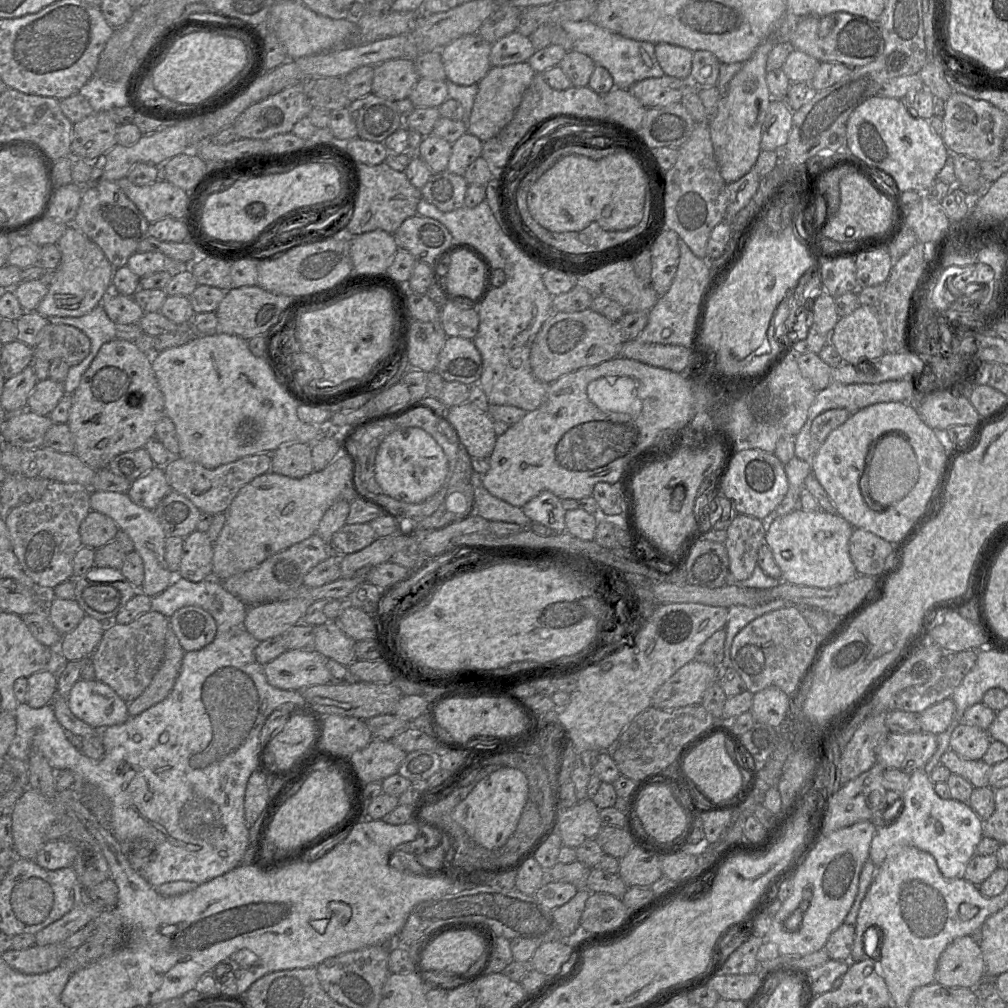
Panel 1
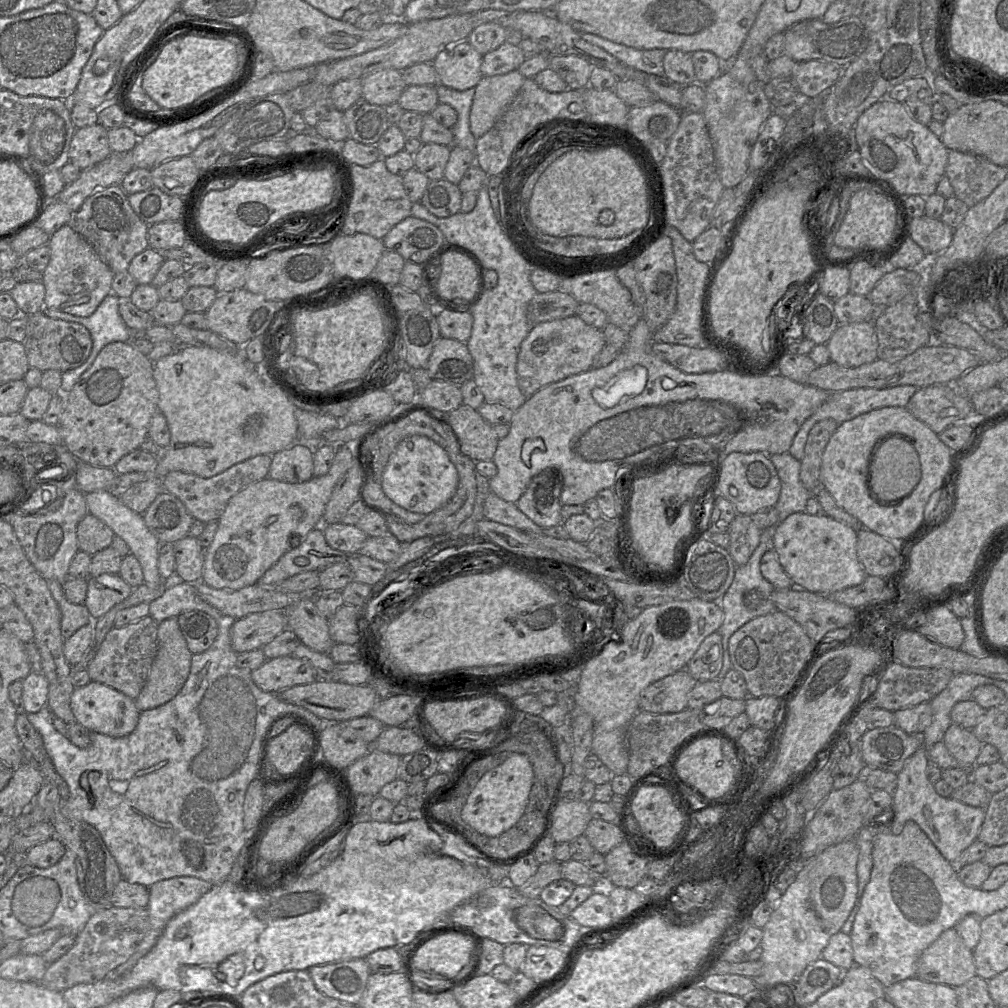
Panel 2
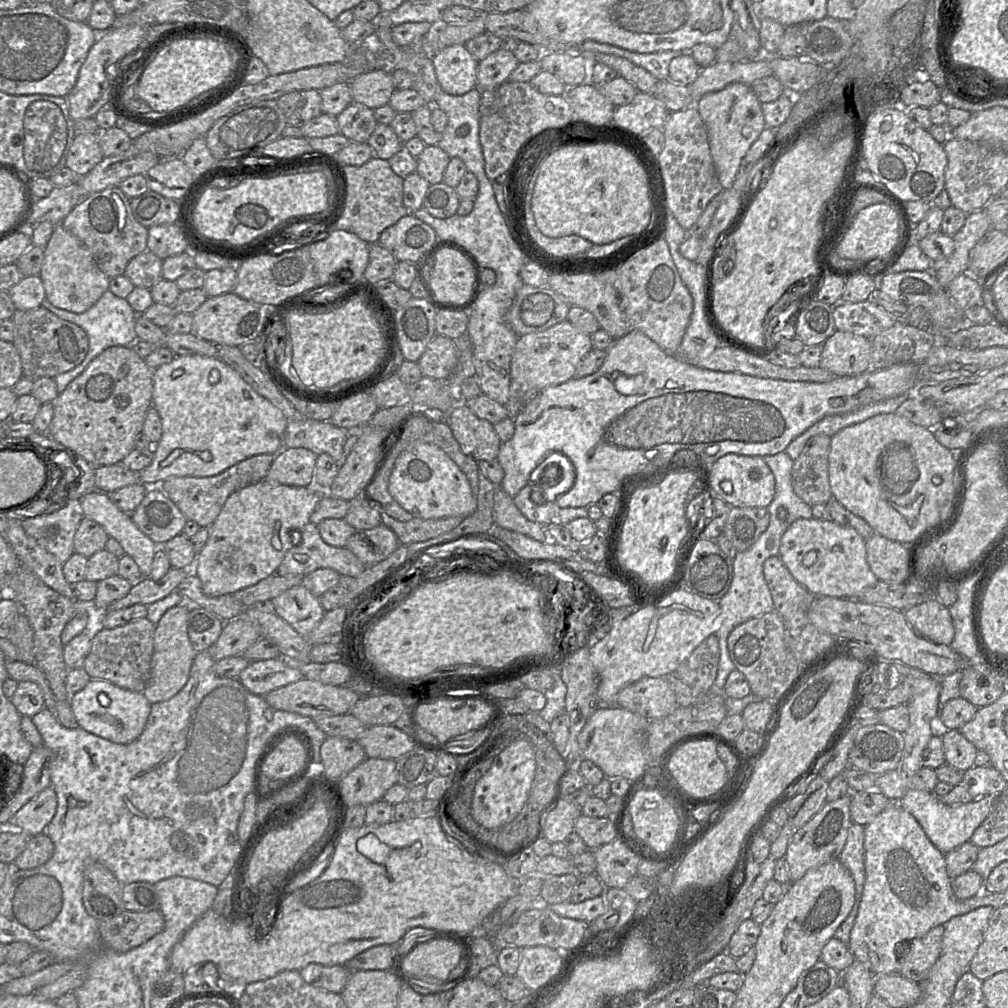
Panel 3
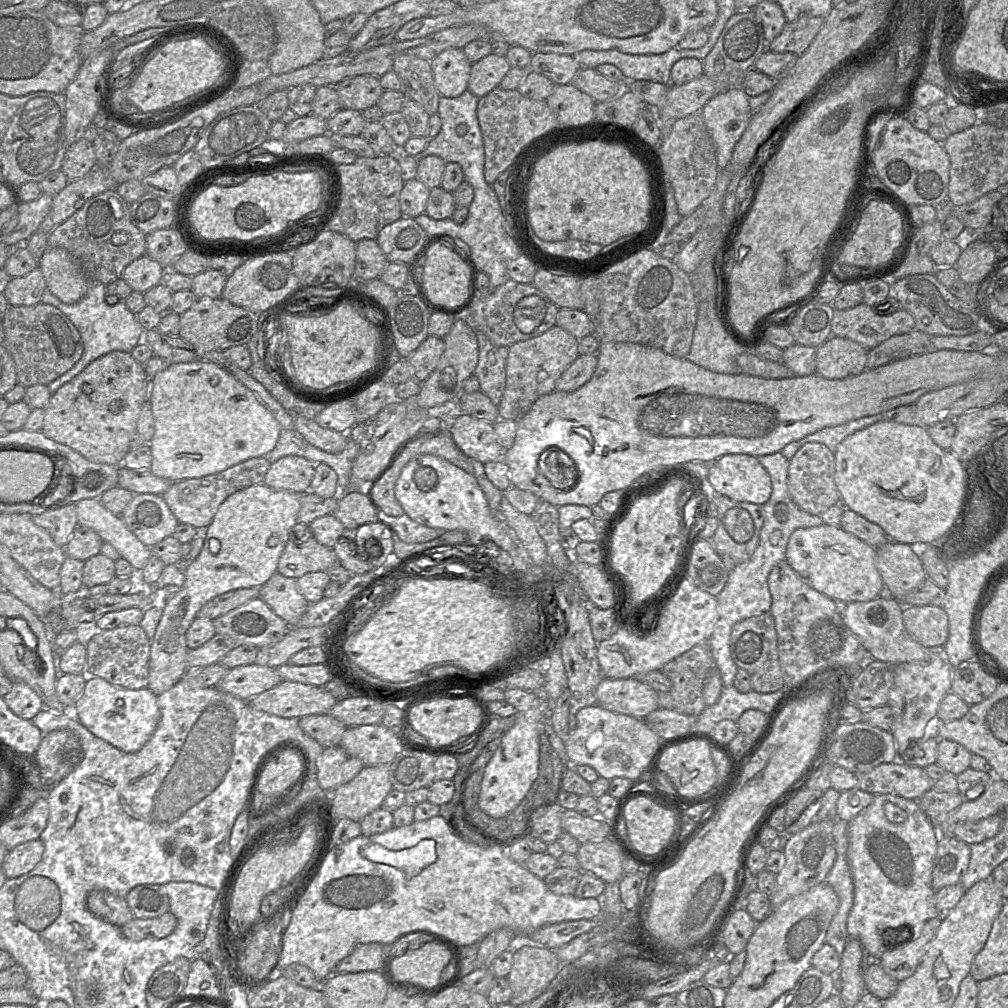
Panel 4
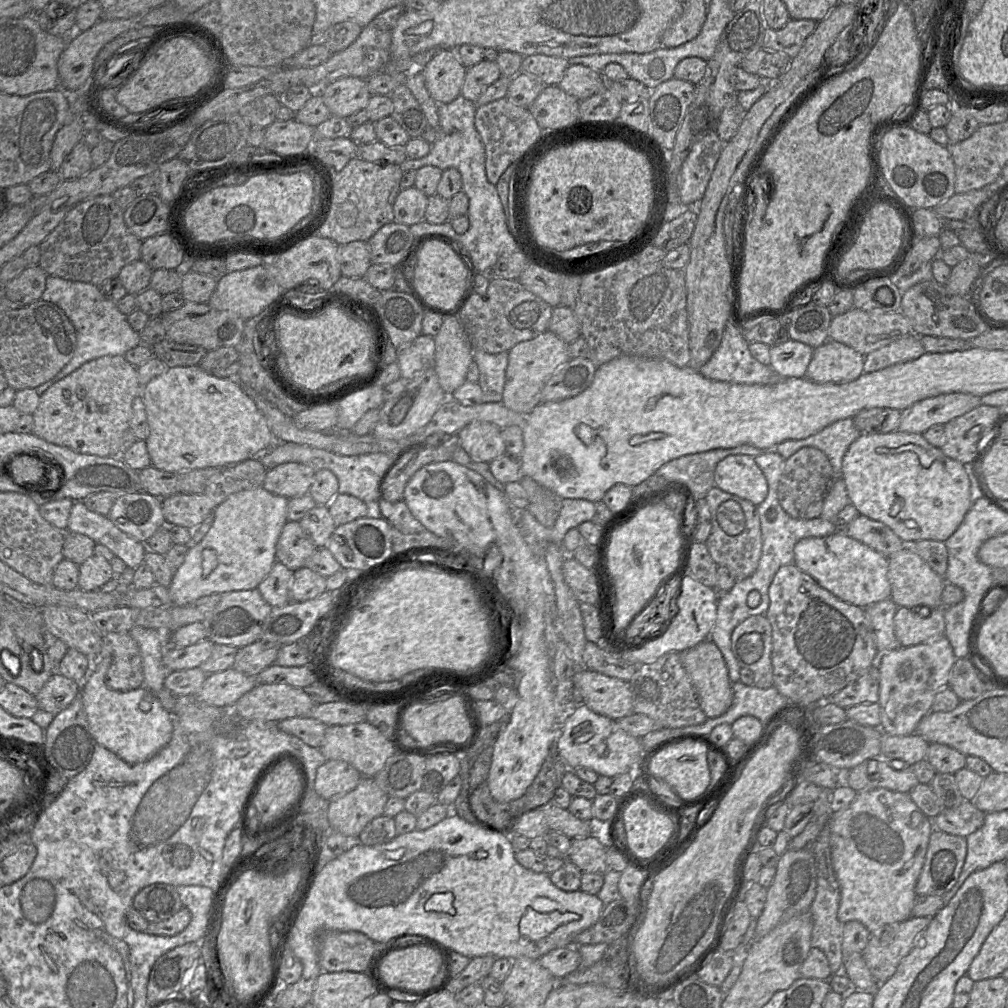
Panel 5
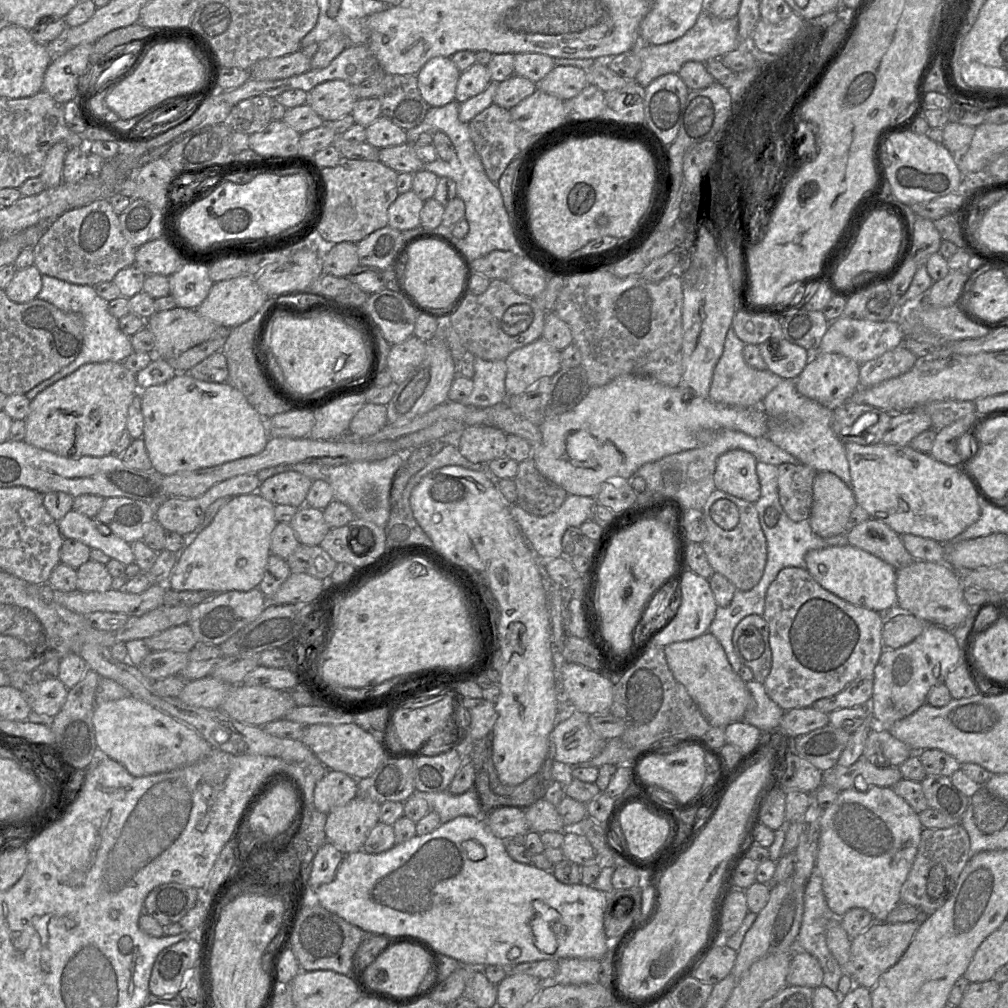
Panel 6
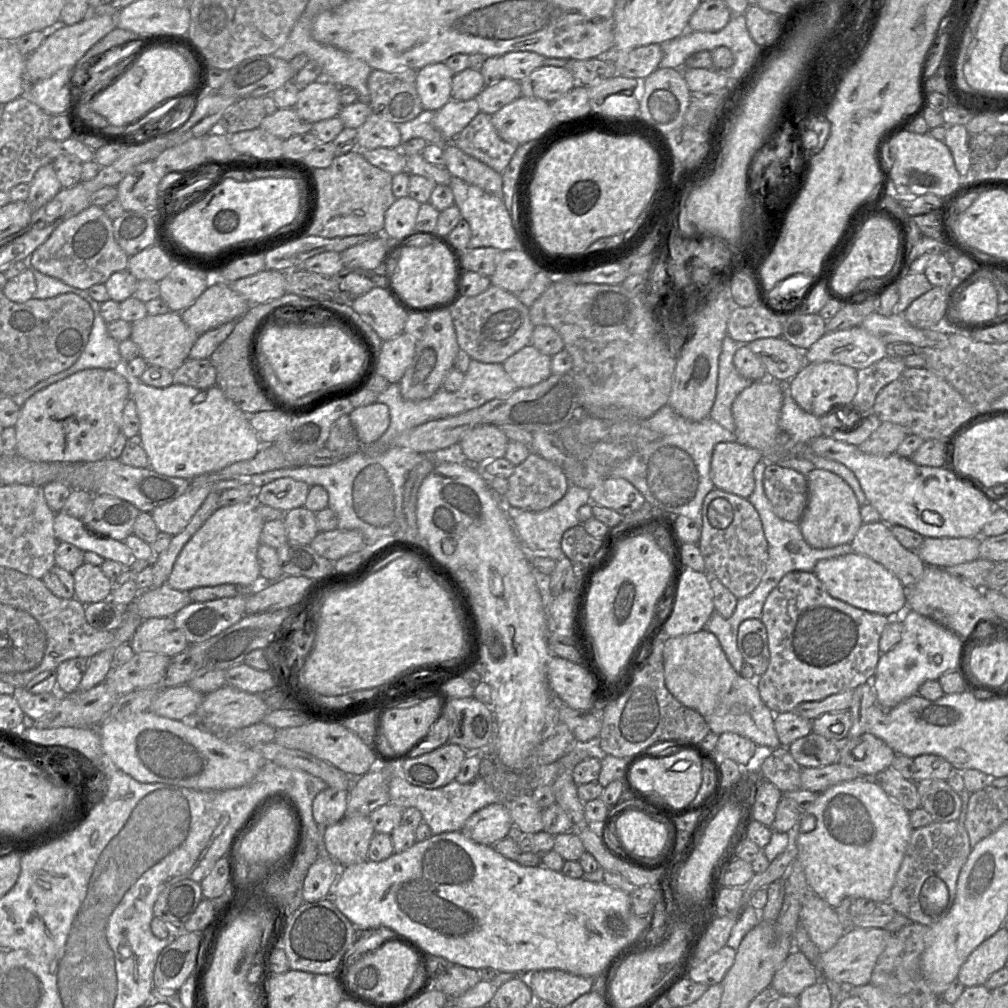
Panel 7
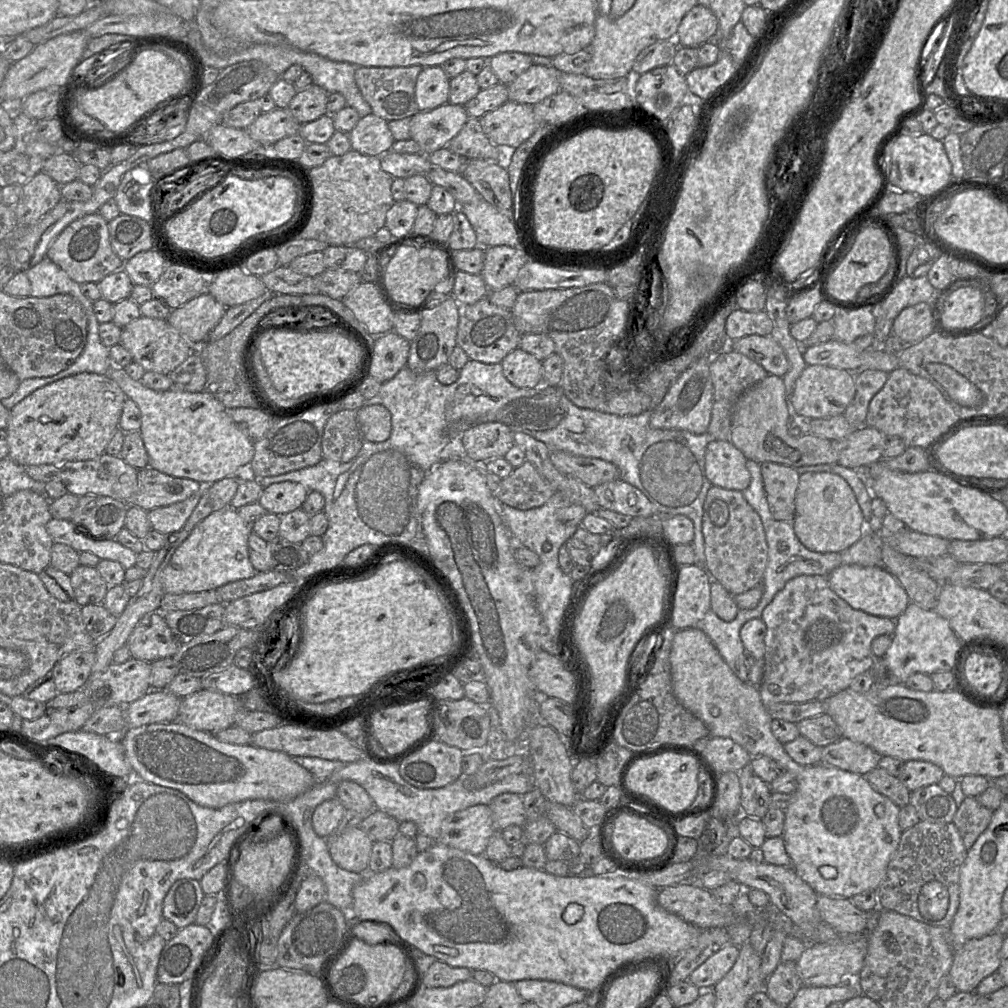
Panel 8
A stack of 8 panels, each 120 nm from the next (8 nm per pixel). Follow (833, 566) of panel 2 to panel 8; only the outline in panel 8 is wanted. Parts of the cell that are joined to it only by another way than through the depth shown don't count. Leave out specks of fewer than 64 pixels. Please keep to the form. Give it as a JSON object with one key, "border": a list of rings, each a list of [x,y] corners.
{"border":[[[842,564],[828,576],[830,588],[853,609],[896,620],[905,611],[910,599],[896,578],[884,567]]]}

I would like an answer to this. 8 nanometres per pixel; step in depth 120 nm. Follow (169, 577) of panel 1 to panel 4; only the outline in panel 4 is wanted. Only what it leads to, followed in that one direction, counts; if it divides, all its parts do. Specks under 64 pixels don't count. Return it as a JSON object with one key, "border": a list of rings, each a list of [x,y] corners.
{"border":[[[97,498],[75,503],[78,525],[94,530],[105,543],[111,544],[121,558],[139,573],[151,557],[151,547],[143,544],[125,525],[121,516],[108,511]]]}

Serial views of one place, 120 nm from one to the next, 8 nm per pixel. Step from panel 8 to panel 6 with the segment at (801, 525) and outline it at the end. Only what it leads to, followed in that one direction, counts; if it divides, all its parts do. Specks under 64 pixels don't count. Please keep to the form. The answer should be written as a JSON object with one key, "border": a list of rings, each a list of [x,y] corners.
{"border":[[[829,471],[817,472],[808,519],[816,535],[828,538],[844,533],[855,505],[853,491],[842,479]]]}

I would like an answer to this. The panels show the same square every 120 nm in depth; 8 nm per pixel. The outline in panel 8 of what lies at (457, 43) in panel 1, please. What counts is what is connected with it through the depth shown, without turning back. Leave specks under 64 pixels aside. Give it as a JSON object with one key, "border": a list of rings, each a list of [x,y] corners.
{"border":[[[442,66],[424,67],[416,81],[419,111],[430,111],[449,102],[450,77]]]}

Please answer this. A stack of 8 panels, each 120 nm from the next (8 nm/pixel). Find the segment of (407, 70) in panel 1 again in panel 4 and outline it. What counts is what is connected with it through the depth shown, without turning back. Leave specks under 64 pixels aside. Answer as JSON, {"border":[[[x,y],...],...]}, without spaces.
{"border":[[[360,75],[334,86],[340,99],[341,108],[363,111],[376,105],[384,92],[380,79],[374,75]]]}

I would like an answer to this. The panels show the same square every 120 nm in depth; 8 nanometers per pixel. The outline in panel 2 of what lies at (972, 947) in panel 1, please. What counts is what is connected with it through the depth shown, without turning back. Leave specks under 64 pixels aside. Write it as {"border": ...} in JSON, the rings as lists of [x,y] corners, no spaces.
{"border":[[[955,928],[945,930],[920,956],[916,977],[920,980],[960,987],[976,975],[974,952],[969,949]]]}

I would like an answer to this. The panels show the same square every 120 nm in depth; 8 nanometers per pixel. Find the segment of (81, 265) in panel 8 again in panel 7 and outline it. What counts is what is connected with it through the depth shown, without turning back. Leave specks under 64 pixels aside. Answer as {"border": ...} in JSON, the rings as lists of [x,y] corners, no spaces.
{"border":[[[91,204],[78,214],[61,222],[34,250],[28,259],[28,264],[33,270],[57,278],[67,285],[87,290],[95,284],[104,284],[114,272],[127,269],[128,261],[129,255],[115,240],[113,220],[106,215],[103,207]]]}

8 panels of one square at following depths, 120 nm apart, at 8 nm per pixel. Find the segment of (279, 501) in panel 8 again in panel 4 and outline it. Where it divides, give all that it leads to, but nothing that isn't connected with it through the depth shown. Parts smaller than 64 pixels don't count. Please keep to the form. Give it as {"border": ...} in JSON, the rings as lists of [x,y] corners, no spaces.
{"border":[[[285,455],[270,464],[264,481],[276,490],[287,490],[297,494],[310,491],[315,474],[315,463],[299,455]]]}

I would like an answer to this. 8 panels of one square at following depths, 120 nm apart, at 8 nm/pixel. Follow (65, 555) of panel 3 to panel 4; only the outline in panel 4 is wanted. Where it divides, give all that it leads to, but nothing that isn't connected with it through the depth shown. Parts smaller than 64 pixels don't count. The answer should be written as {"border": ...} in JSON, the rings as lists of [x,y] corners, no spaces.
{"border":[[[75,504],[47,510],[32,517],[37,526],[46,530],[54,543],[65,548],[70,536],[78,526]]]}

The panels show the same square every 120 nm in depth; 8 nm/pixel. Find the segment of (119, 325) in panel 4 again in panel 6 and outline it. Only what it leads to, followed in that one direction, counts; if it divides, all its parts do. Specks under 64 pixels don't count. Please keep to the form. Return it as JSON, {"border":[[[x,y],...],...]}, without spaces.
{"border":[[[43,274],[42,288],[37,295],[37,298],[45,300],[56,306],[63,312],[73,312],[81,314],[84,322],[83,344],[81,351],[76,359],[52,377],[42,381],[25,395],[31,401],[41,391],[48,386],[54,384],[58,380],[68,376],[76,371],[80,366],[87,363],[99,362],[122,362],[132,353],[133,347],[131,336],[123,333],[119,327],[119,319],[115,318],[108,309],[108,301],[101,298],[91,285],[73,284],[58,278]]]}

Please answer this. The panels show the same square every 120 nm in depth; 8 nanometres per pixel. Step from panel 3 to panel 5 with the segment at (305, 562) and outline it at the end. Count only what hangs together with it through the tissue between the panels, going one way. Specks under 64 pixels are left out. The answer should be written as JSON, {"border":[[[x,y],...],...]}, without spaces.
{"border":[[[287,521],[276,544],[276,560],[294,572],[305,566],[305,561],[315,550],[316,546],[304,532],[299,522]]]}

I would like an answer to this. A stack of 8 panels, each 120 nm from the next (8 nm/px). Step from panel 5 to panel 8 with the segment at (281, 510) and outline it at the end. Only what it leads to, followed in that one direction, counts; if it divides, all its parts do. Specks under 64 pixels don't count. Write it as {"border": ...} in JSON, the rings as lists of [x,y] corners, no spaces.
{"border":[[[231,507],[211,513],[176,549],[163,570],[164,592],[184,594],[216,590],[230,582],[253,577],[257,572],[250,561],[248,551],[248,539],[251,532],[251,525]]]}

